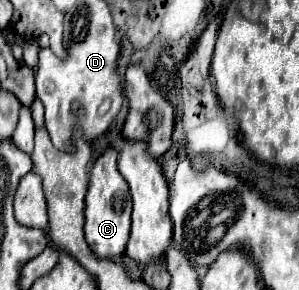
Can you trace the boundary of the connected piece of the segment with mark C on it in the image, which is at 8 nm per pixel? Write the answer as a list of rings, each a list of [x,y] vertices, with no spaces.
[[[108,148],[92,166],[90,170],[90,182],[88,182],[88,194],[86,194],[86,240],[92,252],[98,258],[116,258],[122,256],[130,238],[130,218],[132,218],[132,196],[128,190],[128,182],[118,172],[118,152],[114,148]]]

